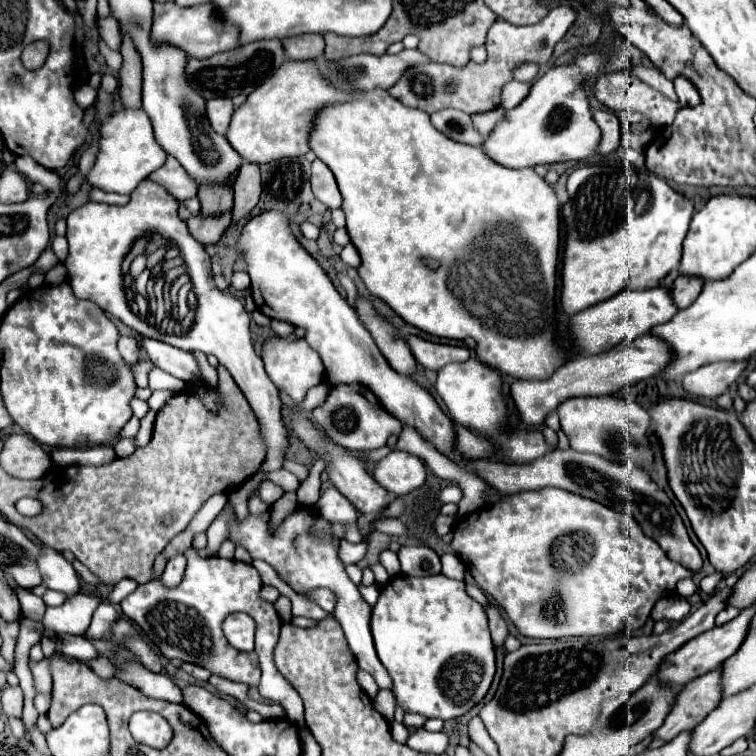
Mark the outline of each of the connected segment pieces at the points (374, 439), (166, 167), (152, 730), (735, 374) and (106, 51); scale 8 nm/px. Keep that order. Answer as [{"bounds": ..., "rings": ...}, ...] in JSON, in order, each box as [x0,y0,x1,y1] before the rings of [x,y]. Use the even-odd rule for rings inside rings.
[{"bounds":[312,385,402,451],"rings":[[[336,385],[328,399],[312,411],[312,419],[316,425],[322,427],[322,431],[336,441],[338,445],[350,449],[350,451],[372,451],[378,447],[384,447],[390,435],[398,435],[402,425],[396,417],[392,417],[376,399],[372,391],[364,385]]]},{"bounds":[150,155,198,201],"rings":[[[170,155],[166,159],[166,163],[150,175],[150,179],[158,181],[160,185],[166,185],[166,189],[170,189],[170,193],[174,193],[174,197],[178,197],[178,201],[192,199],[198,193],[198,183]]]},{"bounds":[128,711,173,749],"rings":[[[148,711],[134,713],[128,726],[135,741],[156,749],[166,747],[173,736],[173,730],[164,723],[164,717]]]},{"bounds":[682,359,748,399],"rings":[[[748,359],[718,361],[718,363],[702,365],[700,369],[686,373],[682,379],[682,385],[690,395],[716,399],[718,395],[722,395],[728,387],[732,387],[740,379],[746,365],[748,365]]]},{"bounds":[98,39,122,75],"rings":[[[98,39],[99,52],[104,56],[108,67],[114,71],[114,75],[118,75],[120,67],[122,67],[122,55],[118,51],[112,51],[109,47],[104,45],[102,39]]]}]

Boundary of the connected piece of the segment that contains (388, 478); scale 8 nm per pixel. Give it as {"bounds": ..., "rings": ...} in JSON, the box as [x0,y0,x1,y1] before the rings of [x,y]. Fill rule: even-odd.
{"bounds":[374,451,426,495],"rings":[[[392,451],[374,467],[374,479],[394,495],[418,489],[426,479],[424,463],[406,451]]]}

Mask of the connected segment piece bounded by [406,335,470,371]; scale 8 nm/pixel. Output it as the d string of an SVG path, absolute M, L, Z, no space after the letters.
M408 335L408 345L412 349L412 355L416 361L430 371L438 371L448 363L454 361L466 361L470 357L470 349L460 345L444 345L444 343L432 343L426 339L420 339L416 335Z

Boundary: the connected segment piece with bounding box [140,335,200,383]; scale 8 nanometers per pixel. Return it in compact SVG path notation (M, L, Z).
M140 335L140 345L146 349L150 361L160 367L162 371L182 379L182 381L194 381L194 379L200 379L200 371L198 371L198 365L196 365L196 359L178 349L178 347L172 347L164 341L158 341L158 339L150 339L150 337L142 337Z

